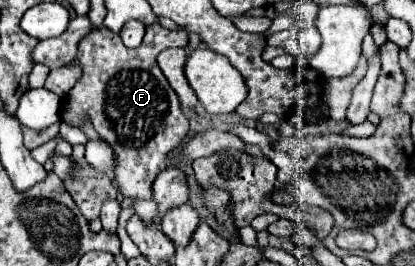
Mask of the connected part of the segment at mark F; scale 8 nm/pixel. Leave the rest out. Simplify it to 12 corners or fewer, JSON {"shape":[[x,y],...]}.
{"shape":[[148,24],[138,48],[92,28],[62,118],[84,116],[116,152],[126,198],[188,132],[156,64],[186,32]]}

